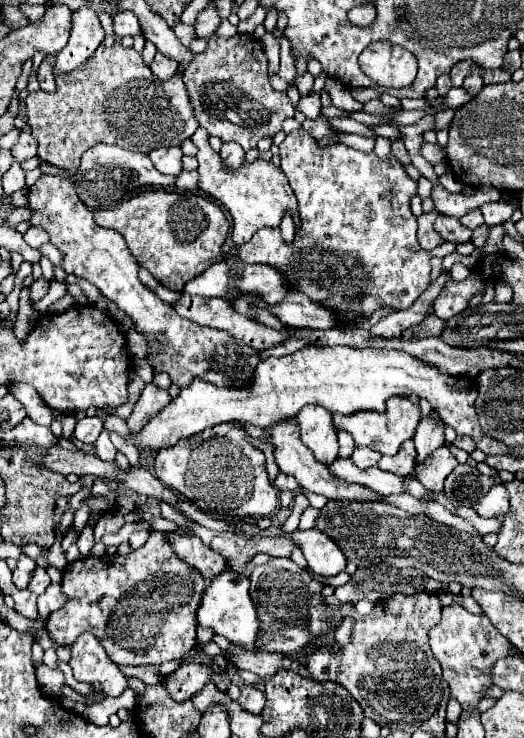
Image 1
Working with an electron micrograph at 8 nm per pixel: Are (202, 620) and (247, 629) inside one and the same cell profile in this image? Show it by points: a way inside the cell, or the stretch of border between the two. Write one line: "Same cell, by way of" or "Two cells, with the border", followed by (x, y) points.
Same cell, by way of (218, 608), (236, 613)

